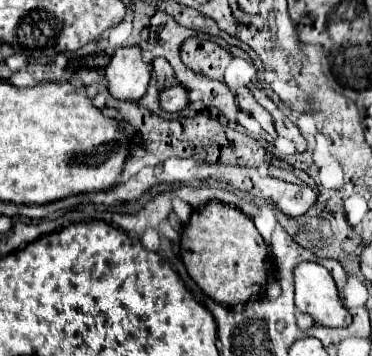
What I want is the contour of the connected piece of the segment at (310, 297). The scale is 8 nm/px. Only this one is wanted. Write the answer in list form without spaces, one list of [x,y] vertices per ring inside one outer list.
[[[300,263],[294,271],[296,307],[324,327],[348,327],[352,315],[344,307],[328,269],[318,263]]]

